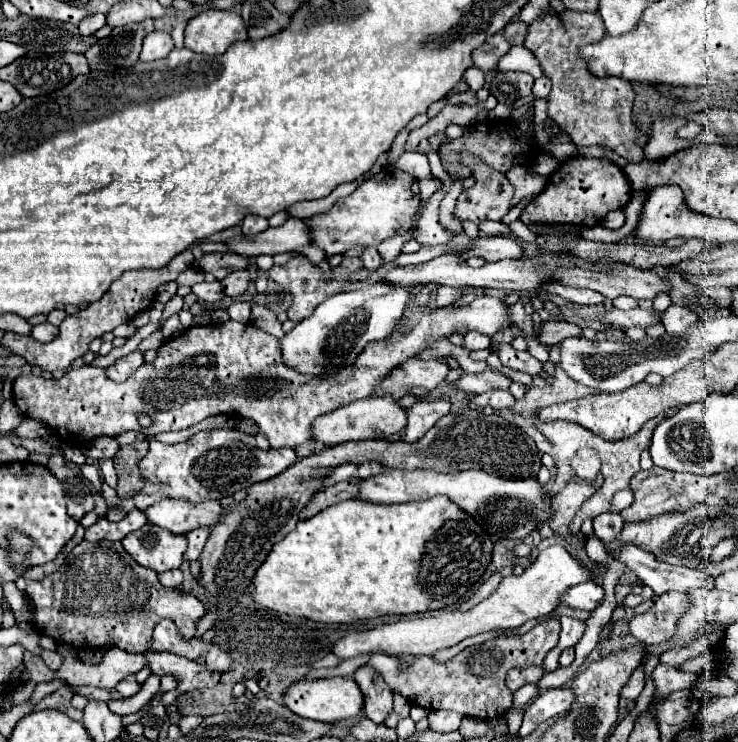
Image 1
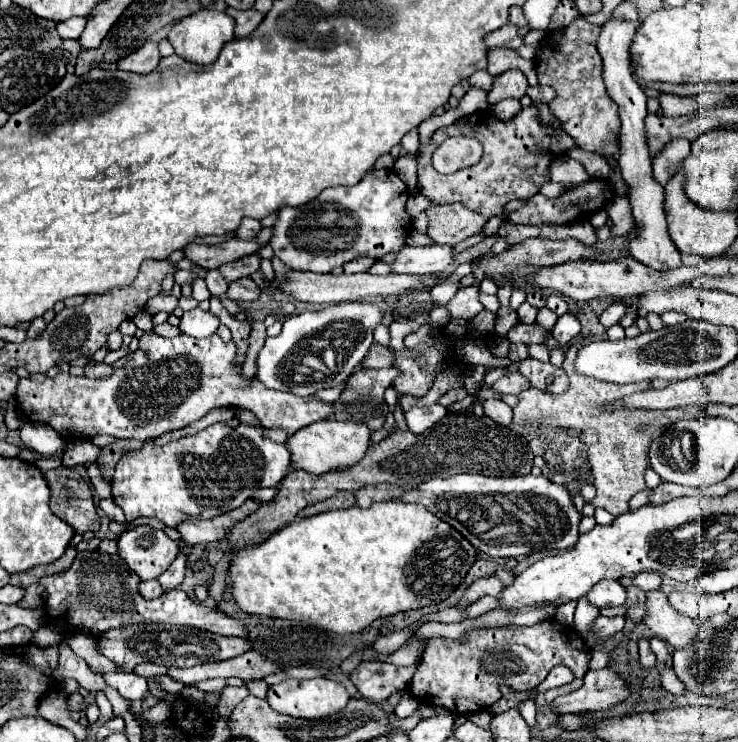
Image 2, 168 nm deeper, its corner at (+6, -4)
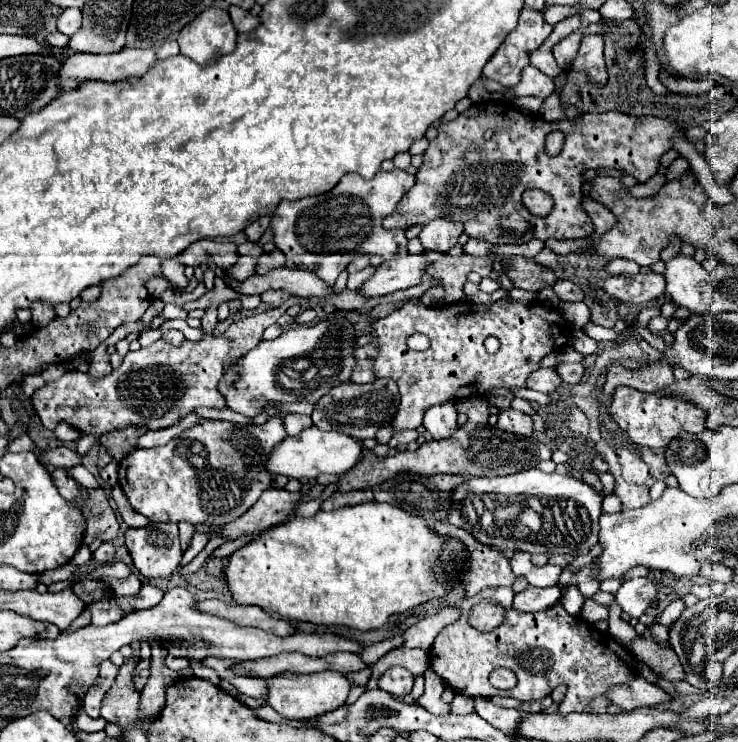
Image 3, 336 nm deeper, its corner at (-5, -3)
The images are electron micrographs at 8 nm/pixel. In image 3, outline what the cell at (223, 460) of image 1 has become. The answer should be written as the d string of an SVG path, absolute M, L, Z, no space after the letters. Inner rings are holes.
M282 415L268 417L264 425L206 419L162 447L134 449L120 461L120 487L134 511L156 523L230 523L244 515L258 501L262 491L272 487L274 475L266 469L266 461L272 455L272 449L286 437L282 421Z

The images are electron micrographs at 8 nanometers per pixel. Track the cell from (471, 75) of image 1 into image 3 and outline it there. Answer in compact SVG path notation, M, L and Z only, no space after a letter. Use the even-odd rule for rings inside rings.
M522 9L516 29L504 39L494 57L486 63L482 75L502 83L504 87L514 87L520 81L520 73L530 65L530 55L542 41L552 33L552 27L544 23L540 11Z

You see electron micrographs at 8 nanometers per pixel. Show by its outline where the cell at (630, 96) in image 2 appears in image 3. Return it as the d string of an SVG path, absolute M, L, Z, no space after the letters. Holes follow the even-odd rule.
M678 253L666 261L666 293L676 305L686 307L694 315L704 315L712 303L710 273L688 255Z

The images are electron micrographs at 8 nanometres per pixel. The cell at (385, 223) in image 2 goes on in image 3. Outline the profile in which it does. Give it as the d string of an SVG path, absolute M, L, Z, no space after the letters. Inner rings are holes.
M394 169L388 173L378 171L374 175L374 179L370 179L370 181L362 179L360 175L348 173L348 175L344 175L344 179L340 179L340 183L332 191L328 191L324 195L296 199L296 201L282 201L272 217L274 243L286 255L286 259L290 259L294 265L320 275L320 279L328 279L328 283L336 283L336 277L348 265L350 253L382 255L384 259L408 255L408 249L406 249L408 239L404 235L404 229L382 229L382 221L384 221L384 217L388 217L396 211L396 205L410 191L412 185L414 185L414 175L400 171L400 169Z

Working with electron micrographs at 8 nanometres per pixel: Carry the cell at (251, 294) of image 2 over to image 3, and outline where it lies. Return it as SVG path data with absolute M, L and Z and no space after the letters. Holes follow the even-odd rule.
M266 291L266 293L260 295L260 299L262 299L264 303L268 303L268 305L272 305L272 307L280 307L288 297L290 297L290 295L284 293L284 291Z

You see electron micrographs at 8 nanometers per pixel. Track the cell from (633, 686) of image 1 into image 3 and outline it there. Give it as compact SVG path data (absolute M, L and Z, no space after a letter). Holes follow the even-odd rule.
M676 599L676 601L672 601L672 603L662 611L662 615L658 617L658 623L670 627L670 625L680 617L682 611L684 611L684 603L682 603L680 599Z

